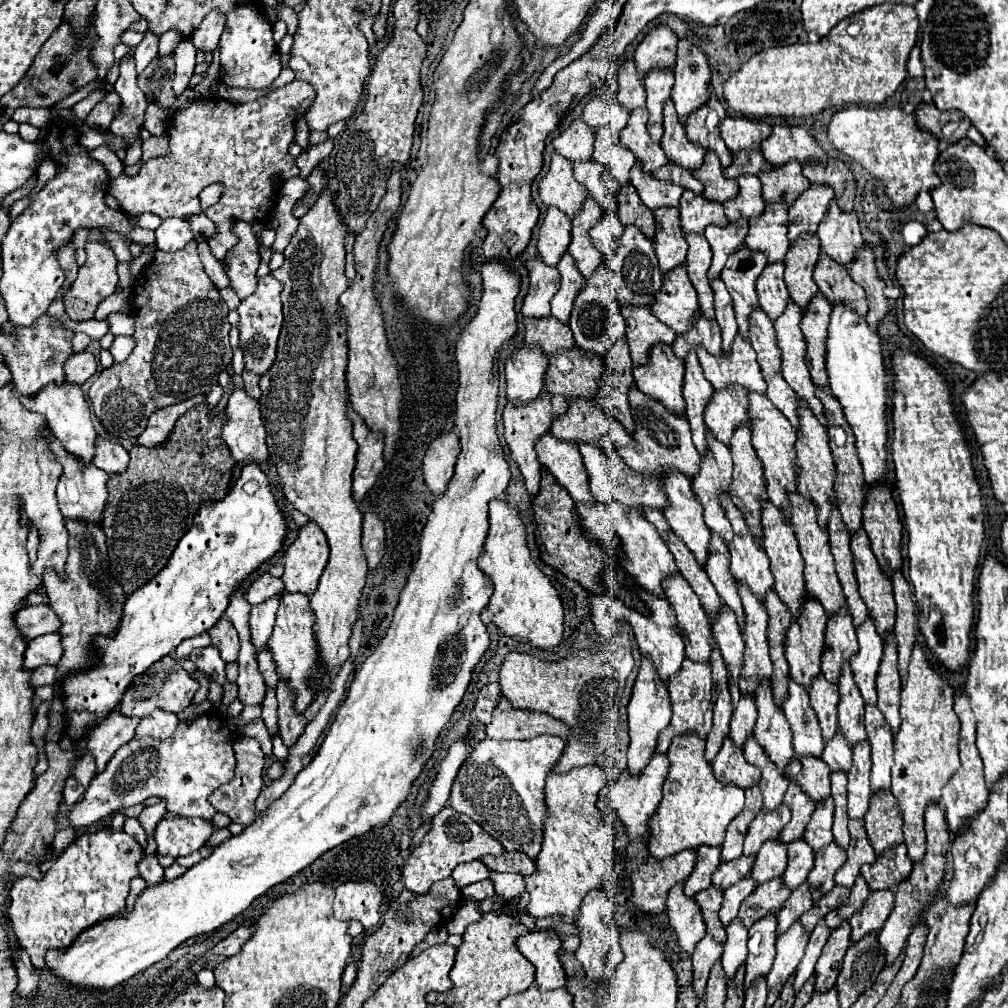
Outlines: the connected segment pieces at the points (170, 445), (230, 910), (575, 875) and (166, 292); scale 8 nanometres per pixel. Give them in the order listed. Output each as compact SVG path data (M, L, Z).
M199 404L183 414L161 446L133 446L127 472L109 474L103 532L109 548L109 568L125 594L147 584L171 558L177 542L193 524L193 516L207 500L223 500L235 460L221 440L223 414L209 418L211 406Z
M487 260L487 262L483 262L481 264L481 276L483 276L483 296L481 296L481 304L479 304L479 312L477 312L477 316L469 322L469 326L461 332L461 338L459 338L459 342L457 342L457 352L455 352L455 356L457 356L457 364L459 364L459 388L457 388L457 396L455 396L455 404L457 404L457 410L455 410L455 428L457 428L457 436L459 436L459 440L461 440L461 454L459 454L459 458L457 458L457 466L455 466L455 476L451 478L451 482L449 482L449 486L447 486L447 490L445 490L445 494L443 496L439 496L435 502L433 502L433 510L431 510L431 514L429 514L429 518L427 518L427 524L425 524L425 528L423 528L423 532L421 532L421 540L419 540L419 546L421 546L421 550L419 550L419 560L417 560L417 564L415 564L415 568L413 568L413 572L409 574L409 578L407 578L407 584L405 584L405 588L403 588L403 592L401 592L401 598L399 598L399 604L397 604L397 608L395 608L395 616L393 616L393 622L391 622L391 626L387 628L387 634L385 634L385 638L379 642L379 646L375 648L375 652L361 664L361 668L357 670L357 674L355 674L355 680L353 680L353 684L349 686L349 692L347 692L347 698L345 698L345 702L339 706L339 710L337 710L337 714L335 714L335 720L333 720L333 724L329 726L329 730L327 730L327 736L325 736L325 740L323 740L323 744L319 746L319 750L317 750L317 754L315 754L315 758L311 760L311 764L307 766L307 768L303 768L297 776L295 776L295 780L293 780L293 784L289 786L289 790L281 796L281 798L277 798L267 810L263 810L261 814L257 814L257 818L255 818L255 822L253 824L249 824L239 836L231 836L229 840L225 840L223 844L219 844L219 846L215 846L213 848L213 852L207 856L207 858L203 858L201 862L197 862L195 866L191 866L191 868L187 868L187 872L183 874L183 876L179 876L179 878L175 878L175 880L163 880L163 882L159 882L159 884L155 884L155 886L147 886L139 896L137 896L137 900L135 900L135 904L133 904L133 910L129 910L129 912L125 912L125 914L119 914L119 916L111 916L111 918L107 918L107 920L101 920L99 924L93 924L91 928L87 928L87 930L83 930L67 948L61 948L61 950L47 950L47 956L45 956L45 968L59 980L59 982L63 982L63 984L67 984L67 986L75 986L75 988L79 988L79 990L95 990L95 988L99 988L99 992L107 992L107 990L111 990L113 986L117 986L117 984L121 984L121 982L125 982L125 980L129 980L129 978L133 978L137 972L143 972L147 966L151 966L151 964L155 964L155 962L159 962L159 960L163 960L173 948L177 948L181 942L185 942L187 938L193 938L193 936L201 936L201 934L207 934L207 932L213 932L215 928L219 928L219 926L223 926L225 922L229 922L231 918L235 918L237 914L241 914L255 898L259 898L261 894L265 894L271 886L275 886L275 884L279 884L279 882L283 882L283 880L287 880L287 878L291 878L293 874L297 874L297 872L301 872L305 866L309 866L313 860L317 860L323 852L327 852L327 850L331 850L331 848L335 848L335 846L339 846L341 842L347 842L349 838L357 838L357 836L361 836L361 834L365 834L365 832L369 832L371 828L375 828L375 826L381 826L381 824L385 824L389 818L391 818L391 814L397 810L397 806L407 798L407 792L409 792L409 788L411 788L411 782L419 776L419 772L421 772L421 768L423 768L423 764L429 760L429 756L431 756L431 752L433 752L433 746L435 746L435 740L437 740L437 736L439 736L439 732L445 728L445 724L447 724L447 720L449 720L449 716L453 714L453 710L455 710L455 706L461 702L461 698L463 698L463 694L465 694L465 690L467 690L467 686L469 686L469 680L471 680L471 672L473 672L473 668L475 668L475 664L479 662L479 658L483 656L483 652L487 650L487 646L489 646L489 634L487 634L487 628L485 628L485 624L481 622L481 618L479 618L479 614L481 614L481 610L489 604L489 598L491 598L491 594L493 594L493 584L491 584L491 578L487 576L487 574L483 574L481 570L479 570L479 566L477 566L477 562L479 562L479 556L483 554L483 544L485 544L485 538L487 538L487 532L489 532L489 512L487 512L487 504L489 504L489 500L493 500L493 498L497 498L497 496L503 496L503 492L505 492L505 488L507 488L507 482L509 482L509 478L511 478L511 474L509 474L509 464L505 462L505 458L503 458L503 450L501 450L501 446L499 446L499 438L497 438L497 426L495 426L495 408L497 408L497 388L499 388L499 384L491 384L491 382L497 382L495 380L495 374L497 374L497 356L499 356L499 352L503 350L503 346L505 344L509 344L511 340L513 340L513 336L515 336L515 332L517 332L517 320L516 320L516 312L515 312L515 298L517 298L517 294L519 294L519 274L517 272L513 272L503 260Z
M597 764L583 766L583 768L571 768L571 772L565 772L565 774L557 774L555 770L547 774L547 782L545 782L547 816L543 820L543 848L539 856L535 858L533 874L525 876L525 886L531 896L531 902L527 906L529 916L547 918L551 914L561 914L567 920L571 918L575 920L583 896L589 890L603 886L609 880L609 876L605 874L611 874L611 868L613 868L613 838L615 836L613 836L611 826L605 824L597 808L597 798L599 798L599 792L605 786L609 786L613 780L615 780L615 774L603 770Z
M191 240L181 250L163 252L157 250L153 262L143 274L139 274L131 286L133 312L135 312L135 348L125 362L105 368L89 388L89 398L95 416L101 420L105 430L117 440L135 438L145 430L149 416L169 404L183 402L197 394L207 394L213 384L217 384L219 374L231 364L233 350L229 346L231 324L227 320L227 304L223 304L219 290L205 274L203 262L197 252L197 242Z

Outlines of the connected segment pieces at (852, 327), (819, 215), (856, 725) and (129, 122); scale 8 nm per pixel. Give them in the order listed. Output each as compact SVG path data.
M837 304L831 312L831 324L829 324L829 338L827 338L827 374L829 384L835 394L835 398L841 402L847 422L853 428L853 434L857 438L855 446L859 452L859 460L865 472L865 482L869 486L887 484L887 436L889 436L889 422L887 422L887 390L893 384L891 372L885 368L883 362L883 350L881 350L881 338L867 326L865 318L857 316L851 308Z
M811 184L795 204L789 208L789 242L799 240L803 234L817 234L819 224L827 216L833 192L829 186Z
M849 664L843 666L843 674L839 678L839 730L843 732L845 740L855 746L867 740L865 726L863 726L863 698L859 694L857 684L853 682L853 674Z
M133 48L123 56L119 62L119 78L115 82L115 92L121 96L123 112L111 122L111 132L117 136L123 136L127 144L131 144L139 128L143 126L143 114L147 108L145 94L137 86L137 74L135 74L135 58L133 58Z

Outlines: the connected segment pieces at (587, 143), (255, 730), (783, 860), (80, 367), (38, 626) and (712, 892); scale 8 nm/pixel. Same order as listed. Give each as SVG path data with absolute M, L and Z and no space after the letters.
M577 118L563 134L559 134L553 140L553 148L555 152L559 152L561 156L565 156L571 162L591 160L593 142L595 142L595 130Z
M261 717L246 725L242 732L246 736L255 738L260 743L261 750L265 756L271 756L273 754L271 737Z
M769 840L757 852L757 858L751 870L751 878L757 884L763 884L767 880L783 876L785 866L787 866L787 846L779 844L779 840Z
M77 352L65 364L65 376L75 384L87 382L95 372L97 372L97 360L91 352Z
M39 604L39 606L25 606L19 612L15 612L15 626L21 630L23 638L31 640L47 632L57 632L61 620L47 604Z
M715 886L703 890L695 896L703 922L707 926L707 934L711 934L713 940L719 940L719 944L723 944L723 940L725 940L725 928L721 926L719 916L717 916L717 912L721 908L721 900L723 900L723 892L719 892L719 888L715 888Z

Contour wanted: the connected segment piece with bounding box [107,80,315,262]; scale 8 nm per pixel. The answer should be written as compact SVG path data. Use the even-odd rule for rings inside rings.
M293 80L291 84L247 104L231 104L217 98L195 100L167 126L167 154L163 158L147 160L135 176L121 174L113 178L107 192L119 202L121 210L131 216L153 212L165 220L205 212L217 224L217 234L209 240L211 252L219 262L223 262L227 250L239 242L239 238L231 232L233 222L267 220L267 206L271 218L277 198L273 190L273 176L287 180L299 174L293 156L287 152L295 136L291 110L295 108L303 114L311 106L313 98L315 92L309 84ZM211 184L223 186L221 198L207 210L201 210L199 194Z

